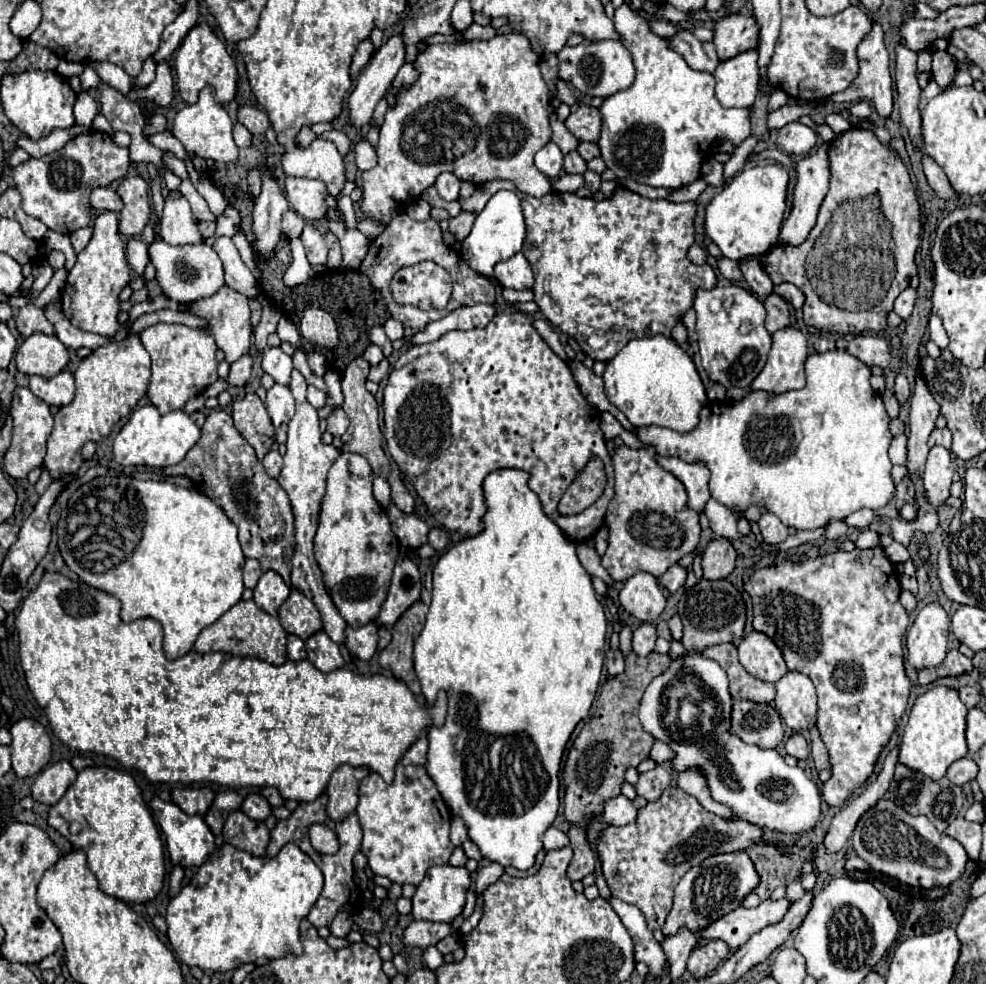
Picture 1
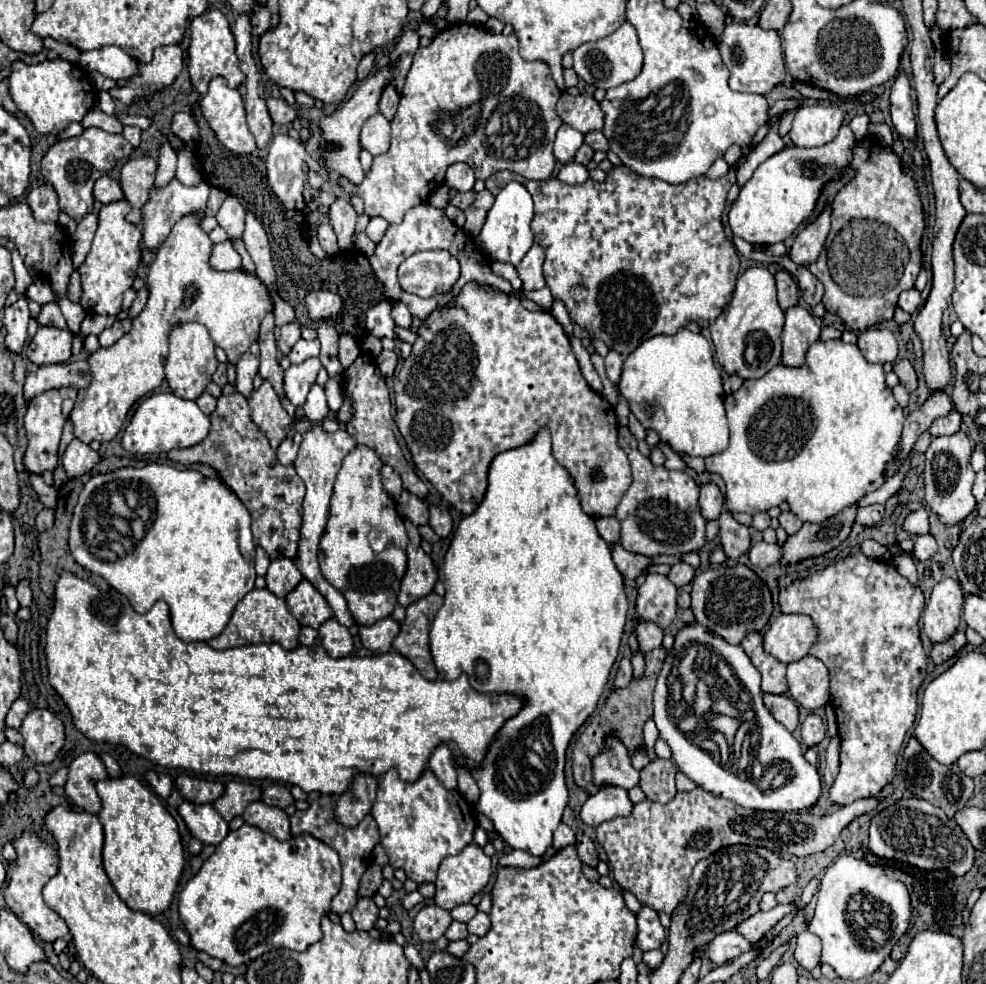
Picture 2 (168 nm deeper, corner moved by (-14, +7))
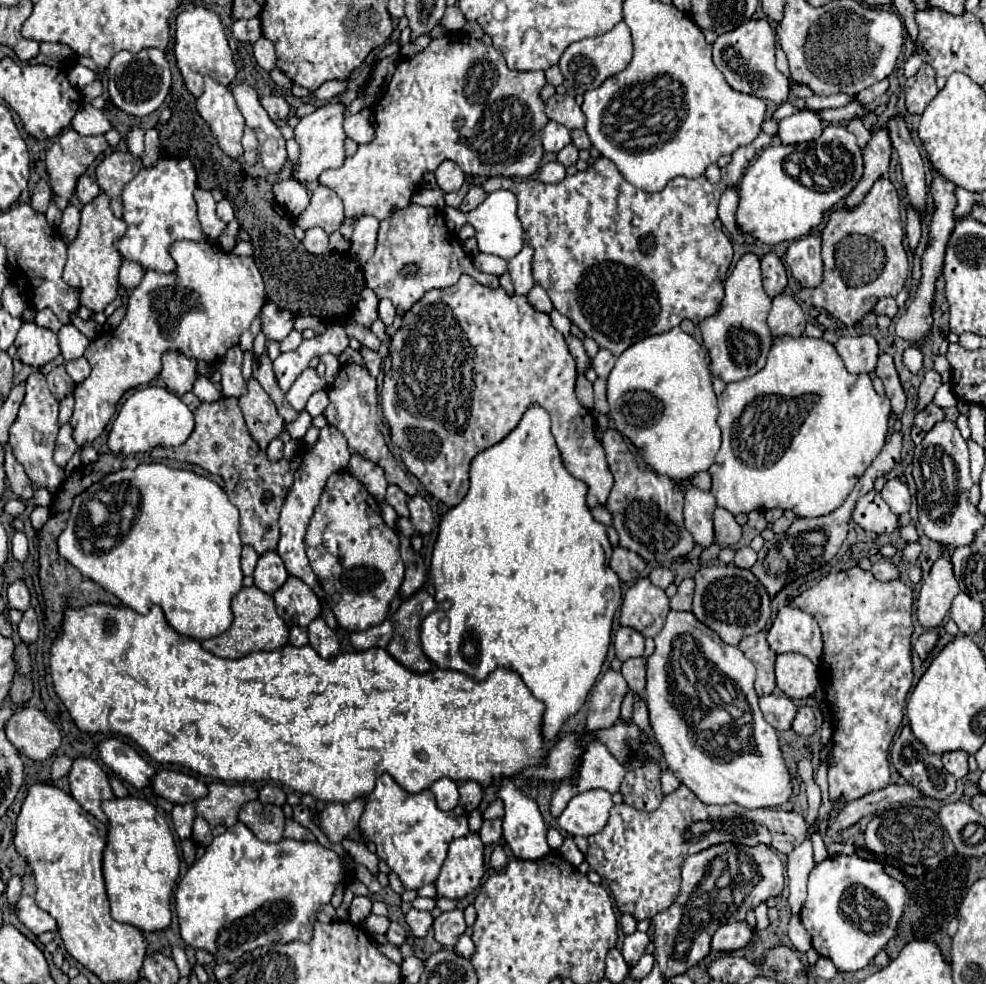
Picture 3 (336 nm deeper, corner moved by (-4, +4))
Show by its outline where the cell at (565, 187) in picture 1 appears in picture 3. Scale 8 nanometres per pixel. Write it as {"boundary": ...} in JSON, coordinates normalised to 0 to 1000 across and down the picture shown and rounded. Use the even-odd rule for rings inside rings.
{"boundary":[[[555,165],[547,173],[547,183],[553,187],[565,187],[571,181],[573,181],[573,169],[569,169],[567,165]]]}

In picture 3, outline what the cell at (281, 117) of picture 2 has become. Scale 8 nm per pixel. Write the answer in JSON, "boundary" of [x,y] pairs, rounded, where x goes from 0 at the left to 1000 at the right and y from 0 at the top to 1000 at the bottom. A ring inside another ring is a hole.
{"boundary":[[[267,98],[265,106],[267,106],[267,110],[271,112],[271,116],[275,118],[277,124],[289,122],[291,116],[293,116],[293,106],[285,98]]]}

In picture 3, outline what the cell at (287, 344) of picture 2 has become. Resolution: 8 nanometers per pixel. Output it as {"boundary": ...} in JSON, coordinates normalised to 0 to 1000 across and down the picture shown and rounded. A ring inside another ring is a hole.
{"boundary":[[[271,307],[265,313],[263,323],[267,329],[267,339],[273,346],[285,348],[297,335],[297,319],[289,313],[283,313],[279,307]]]}

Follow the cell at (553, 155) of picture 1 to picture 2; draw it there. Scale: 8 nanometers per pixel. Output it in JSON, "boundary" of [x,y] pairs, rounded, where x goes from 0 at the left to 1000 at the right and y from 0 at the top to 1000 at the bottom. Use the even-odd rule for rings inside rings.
{"boundary":[[[569,127],[563,141],[563,160],[569,166],[577,166],[583,160],[583,153],[591,147],[591,135],[583,133],[577,127]]]}

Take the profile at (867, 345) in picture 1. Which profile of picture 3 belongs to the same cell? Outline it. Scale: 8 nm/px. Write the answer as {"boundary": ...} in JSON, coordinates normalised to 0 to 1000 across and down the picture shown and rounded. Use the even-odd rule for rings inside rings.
{"boundary":[[[867,341],[867,343],[851,343],[847,348],[847,356],[857,368],[857,374],[863,380],[885,378],[891,362],[891,352],[885,341]]]}

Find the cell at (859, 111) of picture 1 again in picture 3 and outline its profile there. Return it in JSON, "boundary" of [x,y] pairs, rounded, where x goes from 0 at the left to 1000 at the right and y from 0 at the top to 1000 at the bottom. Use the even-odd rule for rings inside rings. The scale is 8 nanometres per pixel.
{"boundary":[[[812,112],[790,124],[790,140],[794,146],[810,146],[829,142],[835,134],[835,124],[823,112]]]}

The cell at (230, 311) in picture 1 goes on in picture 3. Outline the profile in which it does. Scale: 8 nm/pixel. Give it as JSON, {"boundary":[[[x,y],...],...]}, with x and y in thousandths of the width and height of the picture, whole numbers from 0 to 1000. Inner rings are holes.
{"boundary":[[[190,244],[177,246],[173,250],[173,258],[180,264],[180,274],[173,278],[147,276],[143,289],[131,301],[127,323],[117,335],[111,337],[111,352],[90,352],[86,356],[86,364],[94,376],[90,384],[78,390],[74,398],[76,417],[72,423],[72,431],[76,435],[74,445],[80,453],[94,449],[106,437],[109,429],[117,421],[119,409],[131,394],[149,390],[163,378],[163,362],[169,356],[186,356],[190,364],[208,366],[210,370],[220,368],[234,352],[242,352],[242,341],[255,331],[269,309],[267,283],[257,262],[226,256],[222,250],[212,250],[212,246],[200,248]]]}

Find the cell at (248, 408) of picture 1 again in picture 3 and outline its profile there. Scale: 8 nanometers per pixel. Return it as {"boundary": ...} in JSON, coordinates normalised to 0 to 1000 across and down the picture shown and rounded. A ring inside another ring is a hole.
{"boundary":[[[253,384],[251,386],[251,400],[246,400],[242,404],[242,413],[246,417],[253,441],[265,453],[265,457],[269,457],[271,451],[277,445],[281,445],[289,433],[287,425],[279,417],[277,407],[263,392],[263,388],[259,384]]]}

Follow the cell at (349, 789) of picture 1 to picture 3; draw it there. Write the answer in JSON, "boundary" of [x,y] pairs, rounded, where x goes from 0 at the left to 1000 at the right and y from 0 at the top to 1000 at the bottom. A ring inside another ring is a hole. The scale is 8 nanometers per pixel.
{"boundary":[[[366,811],[350,817],[334,817],[324,827],[324,841],[334,852],[334,856],[346,856],[356,843],[362,841],[364,831],[368,827],[370,815]]]}

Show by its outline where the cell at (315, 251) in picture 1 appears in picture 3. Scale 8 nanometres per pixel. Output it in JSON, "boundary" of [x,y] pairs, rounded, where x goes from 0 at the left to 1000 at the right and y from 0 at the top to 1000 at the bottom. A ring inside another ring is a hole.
{"boundary":[[[322,230],[322,232],[313,232],[313,234],[309,236],[307,250],[309,250],[315,258],[332,258],[334,252],[332,252],[332,238],[330,238],[330,234],[326,234],[324,230]]]}

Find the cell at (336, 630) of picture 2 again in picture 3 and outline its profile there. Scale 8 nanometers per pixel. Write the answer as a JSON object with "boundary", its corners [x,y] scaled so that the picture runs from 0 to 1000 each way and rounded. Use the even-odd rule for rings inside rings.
{"boundary":[[[324,626],[319,628],[313,636],[313,654],[322,661],[322,665],[326,669],[336,669],[344,665],[344,650],[340,646],[340,642],[330,634],[330,630]]]}

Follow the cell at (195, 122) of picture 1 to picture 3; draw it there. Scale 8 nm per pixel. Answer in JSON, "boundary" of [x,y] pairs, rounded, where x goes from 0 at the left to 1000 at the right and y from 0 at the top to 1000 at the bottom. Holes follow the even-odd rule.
{"boundary":[[[212,77],[206,81],[208,93],[204,100],[200,100],[200,112],[212,126],[222,150],[234,161],[242,161],[246,157],[244,138],[248,132],[248,120],[242,114],[238,100],[230,87],[216,83]]]}

